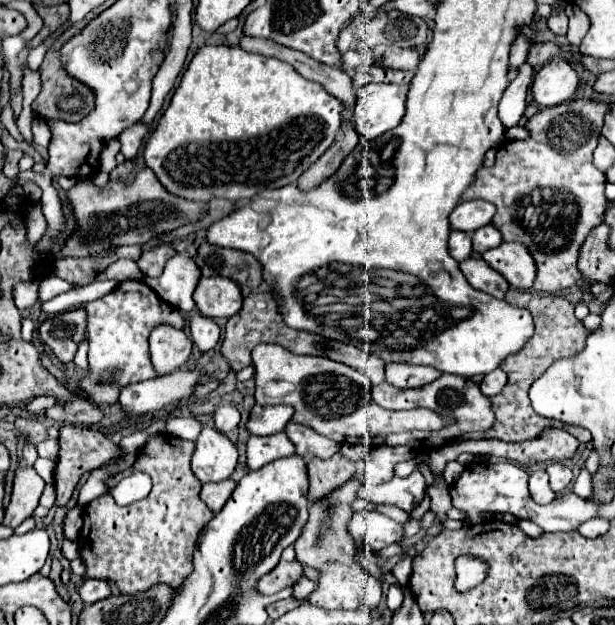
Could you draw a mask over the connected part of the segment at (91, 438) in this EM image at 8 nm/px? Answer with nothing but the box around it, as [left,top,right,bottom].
[55,425,119,507]

